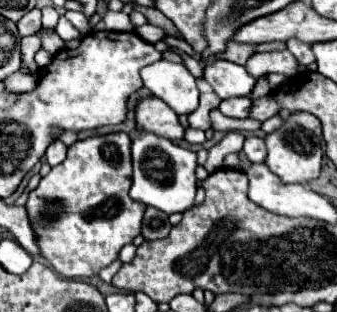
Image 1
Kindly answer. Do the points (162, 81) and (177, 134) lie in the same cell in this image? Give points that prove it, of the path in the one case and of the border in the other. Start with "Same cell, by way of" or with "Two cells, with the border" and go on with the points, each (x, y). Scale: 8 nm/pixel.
Two cells, with the border (150, 94), (154, 94), (157, 98), (163, 100), (178, 115)

